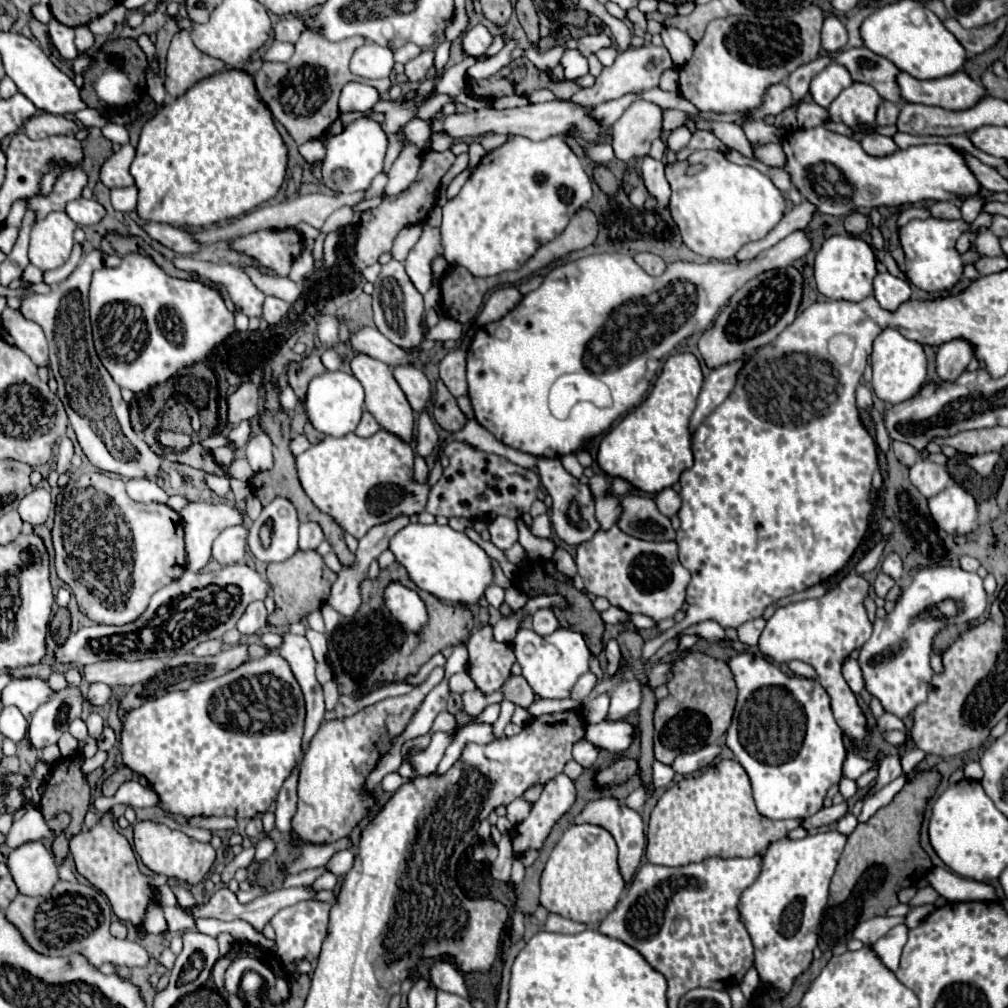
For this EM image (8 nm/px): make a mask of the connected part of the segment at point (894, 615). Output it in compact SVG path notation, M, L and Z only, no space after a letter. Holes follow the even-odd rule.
M934 567L920 569L910 585L902 589L892 613L886 619L874 621L874 631L870 641L860 649L858 663L864 669L866 689L880 699L884 711L896 717L906 717L926 699L926 689L932 677L930 653L934 635L950 623L970 623L978 619L988 607L988 595L982 587L978 573L968 573L962 567ZM950 601L954 613L944 615L942 605Z

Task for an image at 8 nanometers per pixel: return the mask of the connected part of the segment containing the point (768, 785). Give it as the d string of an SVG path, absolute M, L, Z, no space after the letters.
M736 653L728 659L728 665L738 685L738 703L732 725L724 737L724 745L734 751L736 759L748 773L758 811L768 819L812 817L822 809L826 791L832 785L840 783L842 765L848 755L842 739L842 729L838 729L838 723L830 713L830 695L822 689L822 685L818 685L816 679L796 675L792 679L762 655Z

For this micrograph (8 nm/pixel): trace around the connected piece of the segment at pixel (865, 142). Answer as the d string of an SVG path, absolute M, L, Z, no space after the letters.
M866 135L862 141L860 141L862 149L868 153L868 155L874 155L874 157L886 157L894 151L898 151L896 143L890 139L890 137L884 137L884 135Z

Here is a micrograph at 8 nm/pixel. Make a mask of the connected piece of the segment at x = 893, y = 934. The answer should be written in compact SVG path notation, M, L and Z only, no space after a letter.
M896 925L884 937L880 937L874 945L870 945L870 949L874 949L874 953L880 957L880 961L890 971L896 971L898 965L900 965L902 949L906 945L906 937L908 937L908 927L906 925Z

